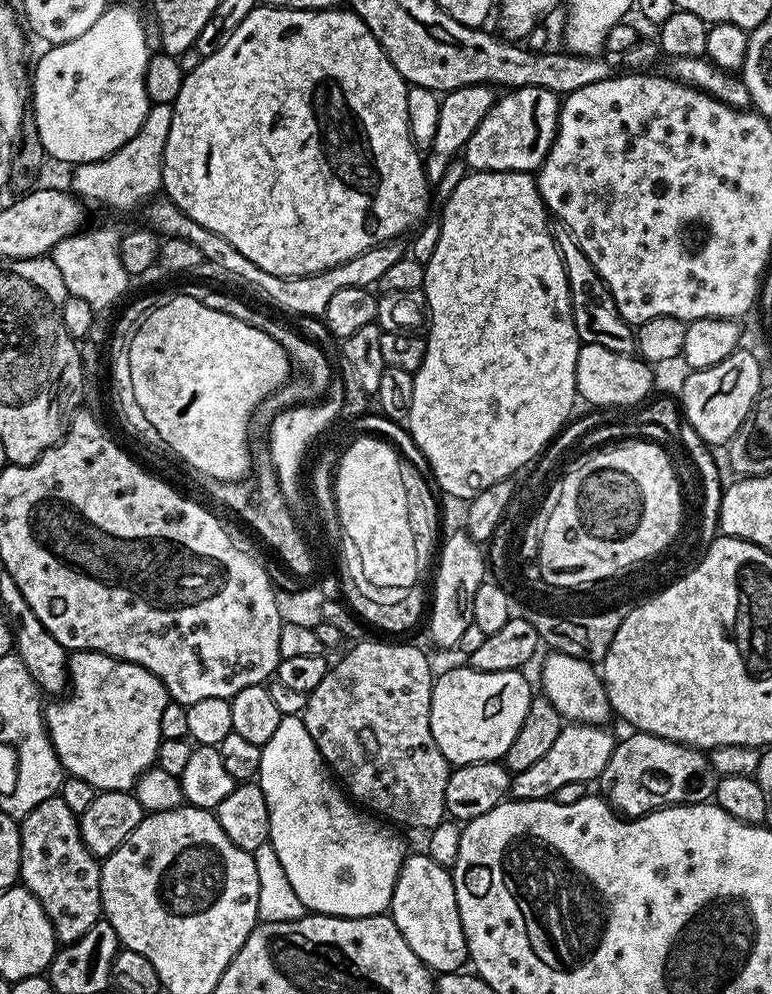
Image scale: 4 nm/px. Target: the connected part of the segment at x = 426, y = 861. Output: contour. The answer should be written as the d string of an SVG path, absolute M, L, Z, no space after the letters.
M405 855L394 886L390 915L398 930L402 930L406 946L410 946L433 973L459 972L469 963L468 943L458 914L452 873L445 865L434 862L431 856Z

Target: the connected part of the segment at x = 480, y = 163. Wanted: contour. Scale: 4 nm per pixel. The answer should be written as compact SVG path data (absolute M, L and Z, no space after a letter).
M513 88L505 91L478 122L462 159L473 172L530 172L544 164L558 130L561 97L545 88Z

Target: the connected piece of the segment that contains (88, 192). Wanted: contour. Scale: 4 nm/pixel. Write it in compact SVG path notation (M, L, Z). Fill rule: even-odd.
M152 104L138 134L114 154L96 163L84 163L73 169L71 189L81 199L93 200L104 208L132 208L150 200L163 185L166 138L173 121L171 104Z

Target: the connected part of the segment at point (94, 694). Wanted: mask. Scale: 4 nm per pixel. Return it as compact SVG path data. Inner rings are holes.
M73 651L68 658L70 687L63 698L44 708L48 737L60 759L61 769L69 777L88 782L96 792L132 792L136 779L156 763L160 745L162 710L170 703L166 686L150 670L125 660L116 660L101 652Z

